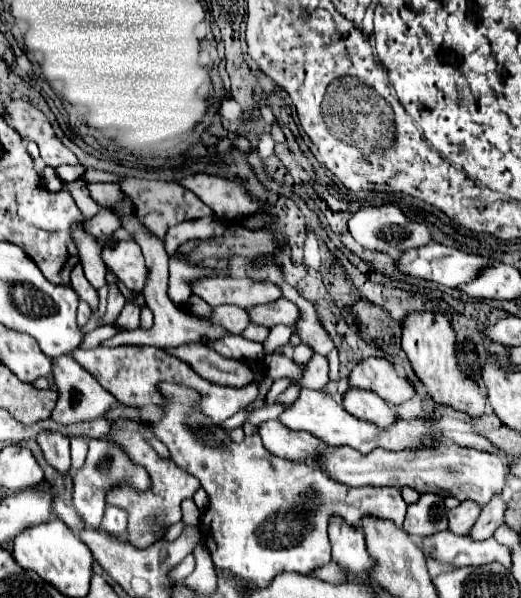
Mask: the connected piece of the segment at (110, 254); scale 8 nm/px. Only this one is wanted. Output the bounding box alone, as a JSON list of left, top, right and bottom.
[101,241,147,291]

